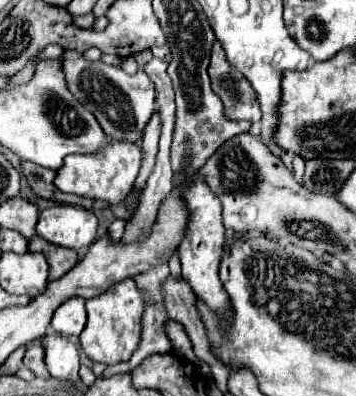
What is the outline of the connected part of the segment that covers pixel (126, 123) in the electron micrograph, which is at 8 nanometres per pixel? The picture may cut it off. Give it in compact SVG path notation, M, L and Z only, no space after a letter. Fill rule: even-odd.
M64 51L62 59L68 89L90 113L94 113L104 133L108 137L116 137L118 141L140 141L144 127L154 113L154 83L150 77L146 77L142 69L136 75L128 75L114 65L88 63L76 51Z

